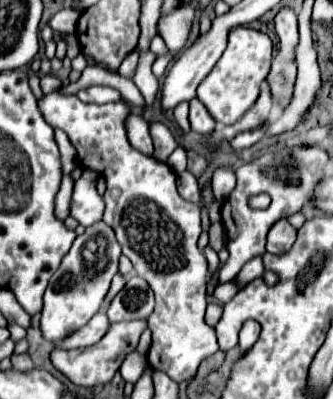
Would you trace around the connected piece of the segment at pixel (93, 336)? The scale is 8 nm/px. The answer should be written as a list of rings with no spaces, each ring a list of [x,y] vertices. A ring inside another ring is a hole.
[[[98,312],[84,328],[76,330],[74,334],[70,334],[70,338],[66,338],[60,344],[60,348],[82,348],[82,346],[96,344],[106,334],[108,328],[110,328],[108,316],[104,312]]]

